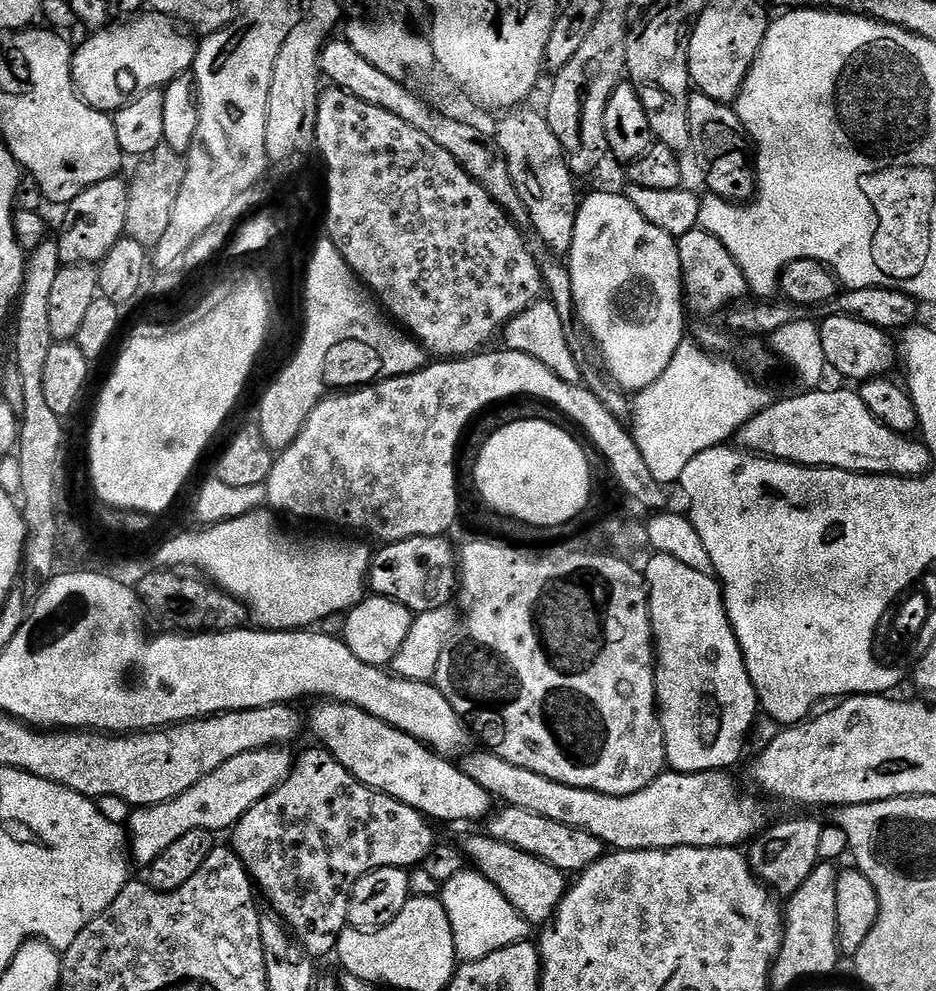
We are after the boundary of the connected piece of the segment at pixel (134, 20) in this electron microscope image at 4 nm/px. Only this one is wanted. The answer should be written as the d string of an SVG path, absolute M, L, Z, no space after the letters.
M144 10L131 18L120 18L108 23L112 24L105 28L97 27L97 32L72 54L72 80L76 84L76 91L94 110L115 114L142 94L172 85L196 63L197 41L192 41L186 33L179 32L184 30L177 27L167 16Z

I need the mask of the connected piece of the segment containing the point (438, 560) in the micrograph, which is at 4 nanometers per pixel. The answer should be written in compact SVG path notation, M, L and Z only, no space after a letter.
M447 535L442 536L415 536L405 540L394 540L383 545L381 552L377 551L372 557L372 566L368 569L367 587L375 595L384 596L388 600L406 606L413 614L426 610L443 608L453 599L458 588L458 552L448 541Z

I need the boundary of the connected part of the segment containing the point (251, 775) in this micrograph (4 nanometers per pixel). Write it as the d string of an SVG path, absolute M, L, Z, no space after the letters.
M273 746L250 750L246 754L238 754L238 758L230 758L230 762L222 762L222 766L218 766L218 770L214 770L214 774L206 774L206 778L202 778L202 782L198 782L194 786L190 786L190 790L178 794L178 798L168 800L165 804L135 809L129 815L126 825L126 840L130 845L131 859L135 863L137 860L141 866L147 866L154 862L154 858L158 858L158 854L163 854L173 842L178 842L178 838L182 838L182 834L190 834L190 830L201 828L210 830L213 834L220 834L223 828L225 830L235 828L236 823L242 818L242 814L246 814L246 810L250 810L250 806L262 802L262 798L266 798L275 788L282 786L282 782L286 782L288 776L291 775L294 756L291 756L287 752L288 750L284 746Z

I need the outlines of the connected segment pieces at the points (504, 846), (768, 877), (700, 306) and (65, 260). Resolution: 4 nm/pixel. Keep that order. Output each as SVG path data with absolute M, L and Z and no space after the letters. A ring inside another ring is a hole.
M468 836L462 843L462 851L470 861L471 867L481 872L502 894L506 894L506 902L528 920L529 925L544 926L556 914L556 907L562 902L565 892L570 884L565 873L559 872L542 858L534 854L526 854L526 850L518 850L506 842L498 842L492 836ZM565 880L565 881L564 881Z
M800 816L797 820L784 820L773 828L771 825L763 835L751 841L746 852L756 879L768 885L773 893L784 898L791 897L792 893L798 890L798 886L802 886L802 882L810 878L817 864L821 863L818 841L822 839L824 827L821 821L811 820L808 816Z
M697 227L690 234L679 237L678 258L682 262L684 275L684 298L689 313L697 312L700 316L712 316L715 312L723 313L733 302L743 301L749 295L748 280L716 237L715 231Z
M119 175L106 178L78 194L72 203L67 205L64 225L60 228L60 236L55 237L60 251L61 265L91 264L99 265L100 261L110 254L114 242L118 242L125 235L126 210L130 207L128 180Z

